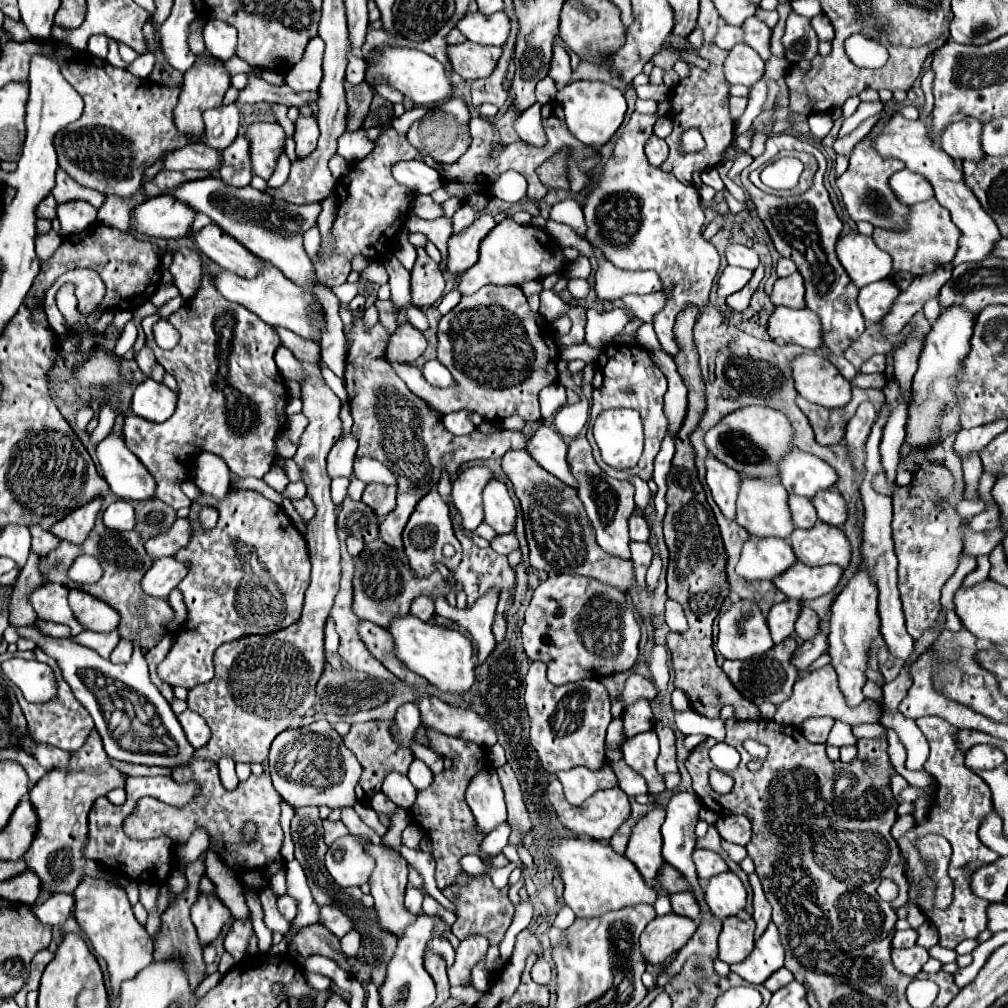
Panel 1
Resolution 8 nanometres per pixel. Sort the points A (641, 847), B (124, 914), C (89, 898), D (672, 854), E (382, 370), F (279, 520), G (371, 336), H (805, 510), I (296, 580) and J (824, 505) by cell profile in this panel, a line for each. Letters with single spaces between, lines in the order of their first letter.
A
B C
D
E G
F I
H
J

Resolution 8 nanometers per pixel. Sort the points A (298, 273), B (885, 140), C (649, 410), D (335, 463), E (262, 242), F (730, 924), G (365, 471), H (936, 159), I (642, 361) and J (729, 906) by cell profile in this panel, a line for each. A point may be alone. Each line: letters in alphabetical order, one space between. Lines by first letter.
A E
B H
C I
D
F
G
J

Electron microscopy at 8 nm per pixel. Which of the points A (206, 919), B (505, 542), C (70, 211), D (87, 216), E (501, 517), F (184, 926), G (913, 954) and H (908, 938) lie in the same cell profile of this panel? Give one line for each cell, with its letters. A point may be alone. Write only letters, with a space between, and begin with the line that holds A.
A
B
C D
E
F
G
H

